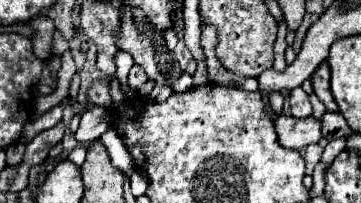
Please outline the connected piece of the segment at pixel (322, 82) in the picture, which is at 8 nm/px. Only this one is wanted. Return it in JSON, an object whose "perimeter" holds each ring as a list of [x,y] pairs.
{"perimeter":[[[323,62],[311,76],[311,82],[313,82],[313,92],[317,94],[317,98],[325,104],[327,110],[335,112],[337,110],[337,104],[331,96],[331,90],[329,90],[329,64]]]}

